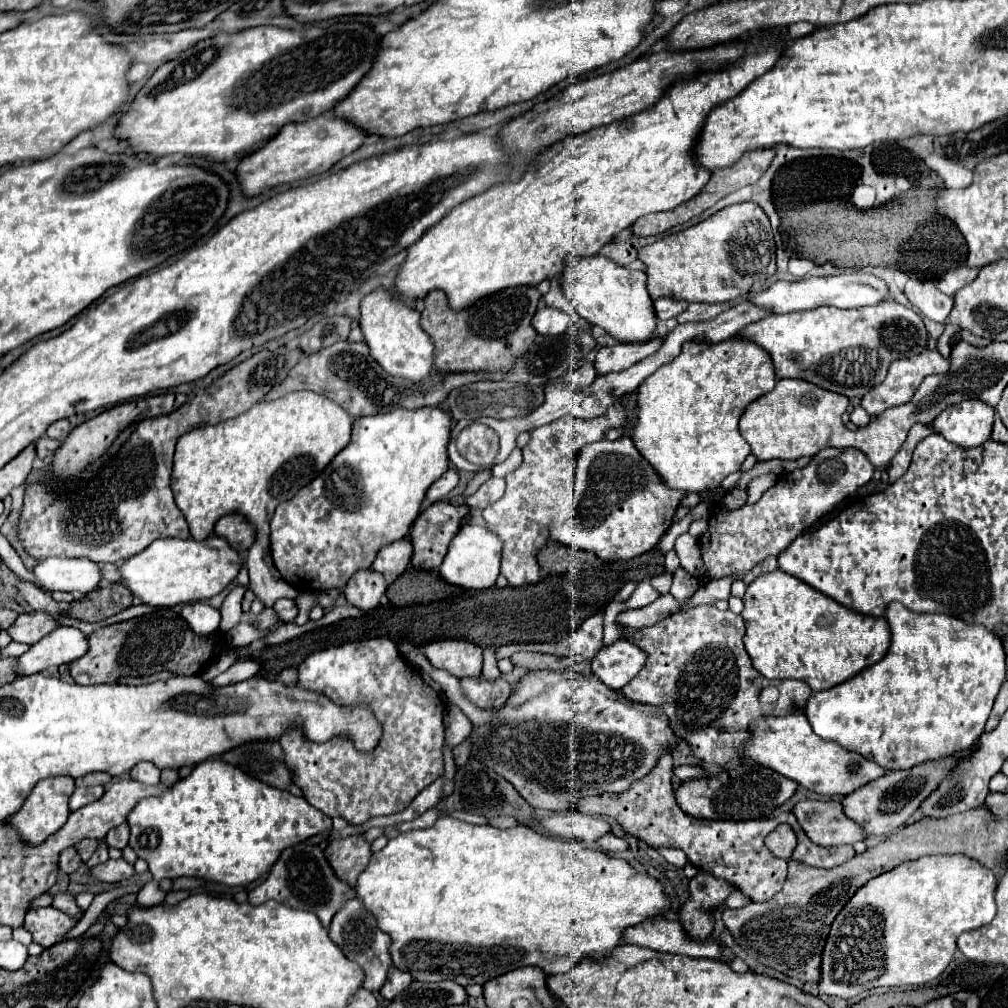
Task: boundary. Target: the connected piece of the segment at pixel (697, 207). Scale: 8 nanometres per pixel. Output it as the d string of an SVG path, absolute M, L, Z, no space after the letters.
M765 148L765 150L757 150L757 152L747 152L747 154L745 154L739 162L735 162L733 166L713 170L713 176L711 176L711 180L707 182L705 190L701 190L701 194L697 194L697 198L691 198L689 202L685 202L683 208L669 210L669 212L661 212L661 216L649 214L649 216L645 216L645 218L639 218L639 220L635 222L635 226L633 226L633 232L635 232L637 236L657 234L657 232L661 232L661 228L667 230L667 228L671 228L671 226L683 224L683 222L687 222L687 220L691 220L691 218L703 214L703 212L705 212L707 208L711 208L719 198L723 198L723 196L727 196L727 194L731 194L731 192L735 192L735 190L739 190L739 188L743 188L743 186L747 186L747 184L755 184L755 182L767 172L767 168L771 166L773 158L775 158L775 150L773 150L773 148Z

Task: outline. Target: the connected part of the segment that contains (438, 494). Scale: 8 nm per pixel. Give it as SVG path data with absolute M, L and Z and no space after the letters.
M449 468L449 470L429 488L423 506L429 506L429 504L433 504L433 502L437 502L437 500L443 500L443 498L457 486L457 482L459 482L459 472L457 472L455 468Z

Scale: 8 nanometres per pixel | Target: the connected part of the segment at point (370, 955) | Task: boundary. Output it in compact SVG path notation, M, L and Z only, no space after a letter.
M357 896L349 898L349 902L345 902L345 908L341 908L339 914L333 916L333 922L329 924L327 932L329 932L329 938L341 948L341 952L349 960L353 960L361 966L361 970L365 974L363 988L377 992L383 986L383 982L387 980L387 970L391 966L391 954L389 954L391 938L379 930L377 920L373 918L373 914L369 914L369 910L365 910L361 898L357 898Z

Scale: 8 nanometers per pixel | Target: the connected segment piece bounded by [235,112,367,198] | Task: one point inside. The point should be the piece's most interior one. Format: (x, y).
(305, 149)

